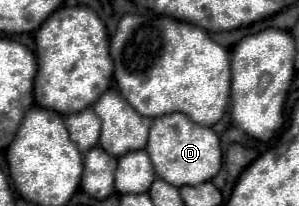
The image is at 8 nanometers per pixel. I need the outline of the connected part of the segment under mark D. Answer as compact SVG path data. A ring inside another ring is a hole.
M167 114L153 120L151 132L149 132L149 144L147 154L151 156L153 168L161 180L167 180L169 184L175 184L177 188L187 184L203 184L217 176L221 170L221 140L219 136L201 124L195 124L185 114Z

